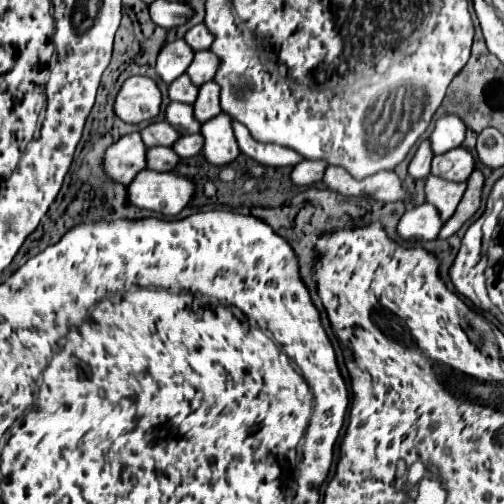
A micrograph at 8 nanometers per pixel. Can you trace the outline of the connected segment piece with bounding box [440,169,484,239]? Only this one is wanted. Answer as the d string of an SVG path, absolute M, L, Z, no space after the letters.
M476 169L472 173L472 177L468 179L468 189L464 193L464 201L458 205L454 217L444 223L444 229L440 231L440 239L448 239L450 235L454 235L480 209L482 187L484 187L484 173L480 169Z

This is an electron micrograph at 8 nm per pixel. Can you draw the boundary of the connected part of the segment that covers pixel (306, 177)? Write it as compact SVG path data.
M304 159L300 165L294 167L292 181L296 185L312 185L312 183L318 183L318 181L322 181L326 167L328 167L328 163L322 161L322 159L318 159L318 161Z

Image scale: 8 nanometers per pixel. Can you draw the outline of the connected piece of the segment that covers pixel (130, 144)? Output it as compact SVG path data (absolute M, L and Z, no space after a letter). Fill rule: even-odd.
M140 133L124 135L120 141L106 149L104 157L104 171L118 183L130 185L132 179L146 169L146 151Z

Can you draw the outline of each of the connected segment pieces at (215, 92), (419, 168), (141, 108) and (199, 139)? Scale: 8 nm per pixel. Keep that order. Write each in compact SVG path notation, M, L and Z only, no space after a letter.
M208 81L200 87L200 97L194 103L194 113L200 123L216 117L220 113L220 85L216 81Z
M424 139L416 151L416 155L412 157L410 161L410 167L408 167L408 175L414 177L414 179L424 179L430 175L430 163L432 163L432 147L430 147L430 141Z
M130 77L114 103L116 115L126 123L150 121L160 113L162 93L150 77Z
M182 135L180 141L176 141L176 145L172 147L182 159L186 157L194 157L202 151L204 147L204 137L202 135Z

